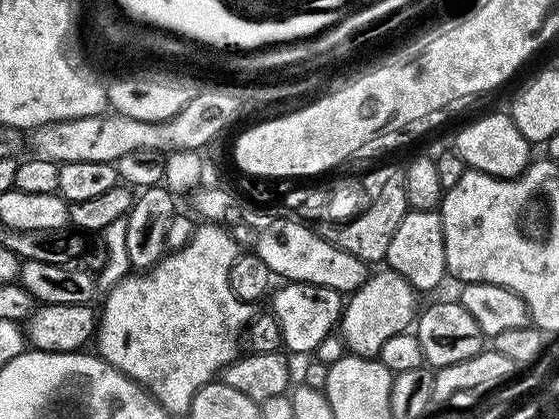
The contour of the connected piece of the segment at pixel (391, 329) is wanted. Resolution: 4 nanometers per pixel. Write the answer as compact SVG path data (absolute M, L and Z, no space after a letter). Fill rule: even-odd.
M381 268L378 274L370 273L358 290L348 295L341 312L339 337L344 349L360 358L377 358L383 344L391 336L406 333L414 325L419 313L418 291L413 289L399 272Z

